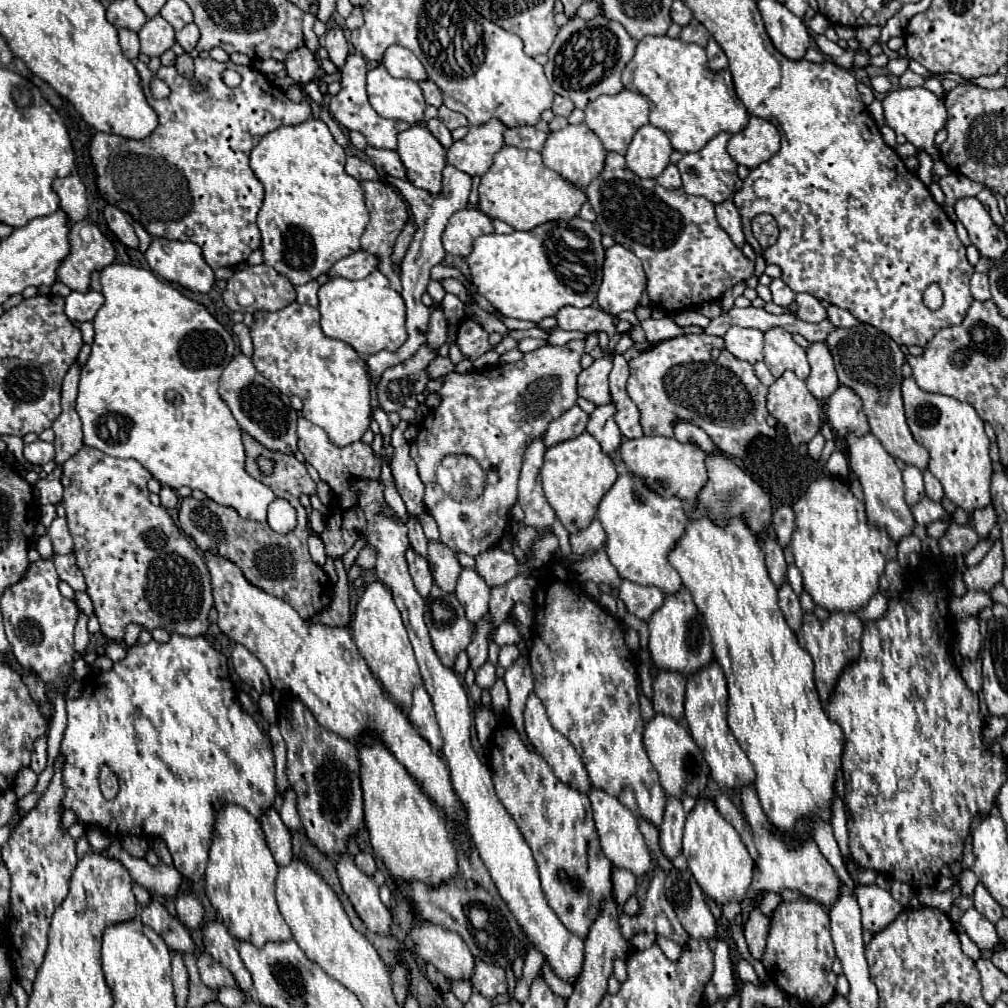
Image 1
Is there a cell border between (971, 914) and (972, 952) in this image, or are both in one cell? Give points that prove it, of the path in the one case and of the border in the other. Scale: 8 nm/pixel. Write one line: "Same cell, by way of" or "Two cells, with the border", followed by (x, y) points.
Two cells, with the border (965, 932), (968, 934), (968, 937), (970, 937), (970, 939), (972, 939), (972, 941), (974, 941), (974, 943), (976, 943), (976, 945), (983, 952)

